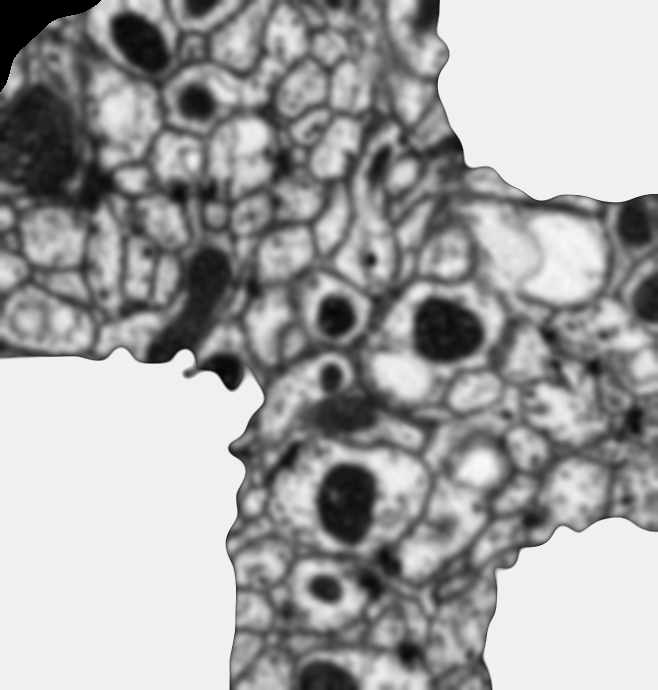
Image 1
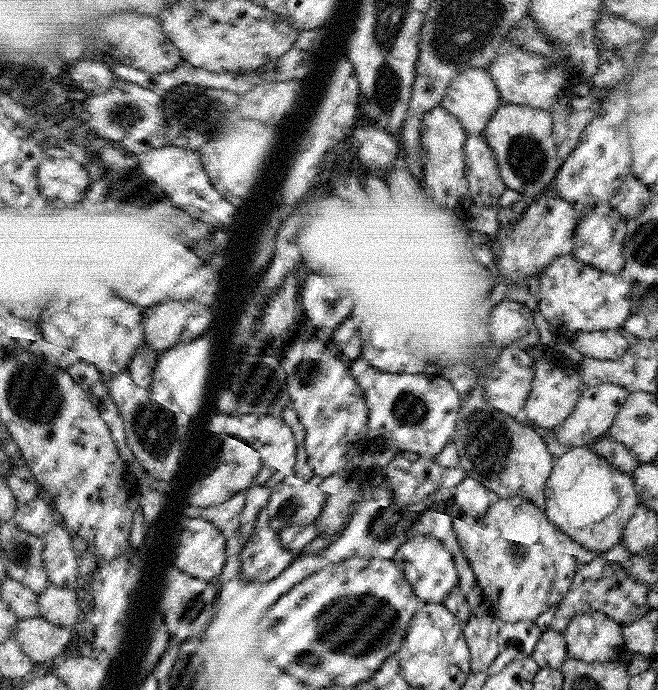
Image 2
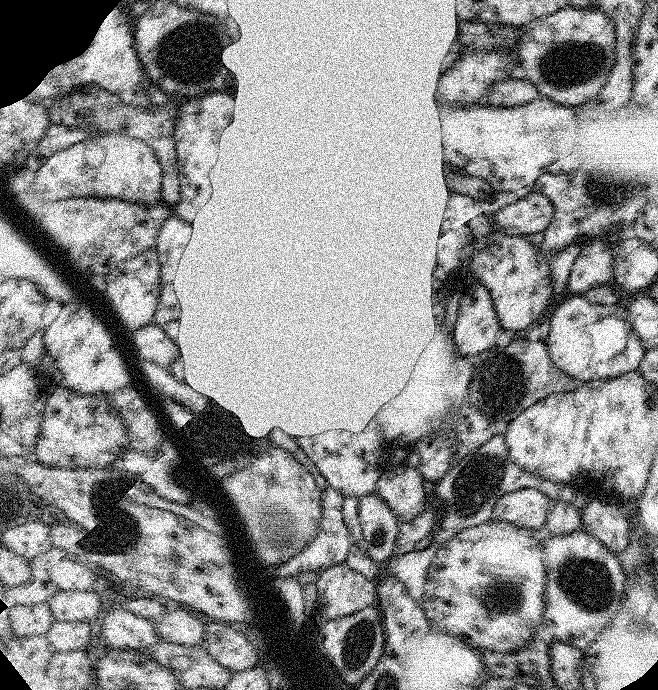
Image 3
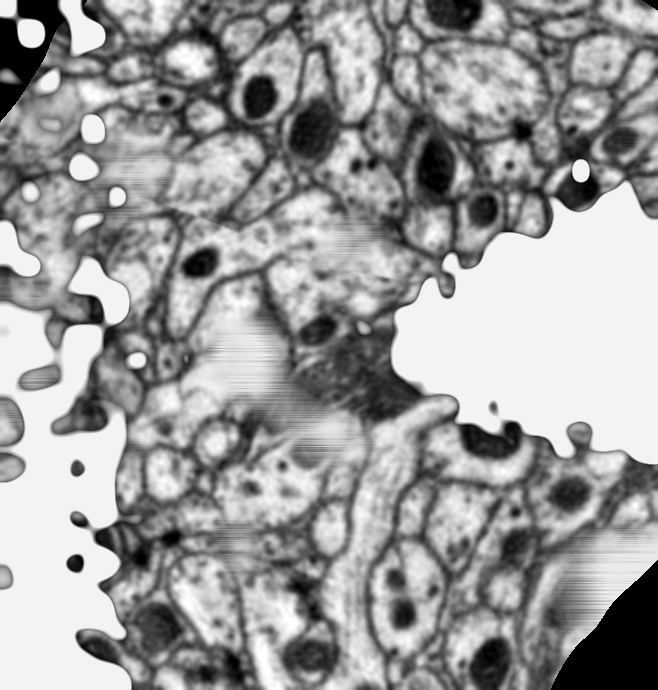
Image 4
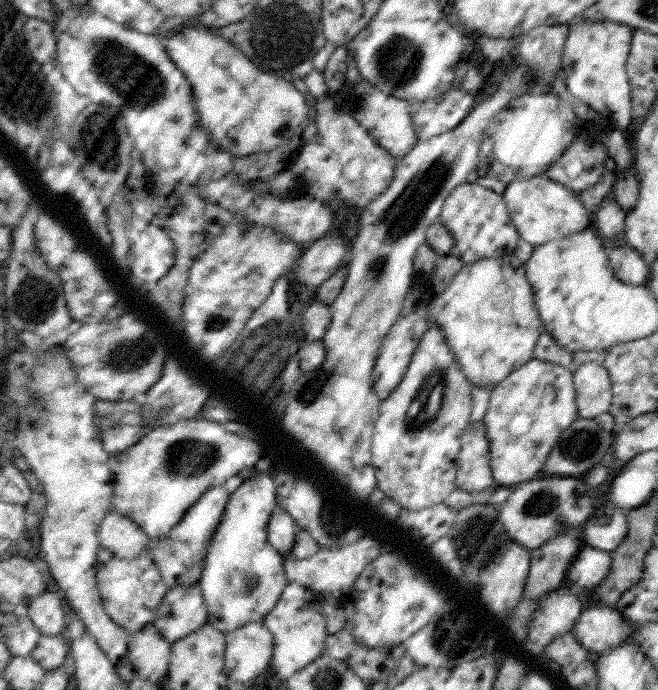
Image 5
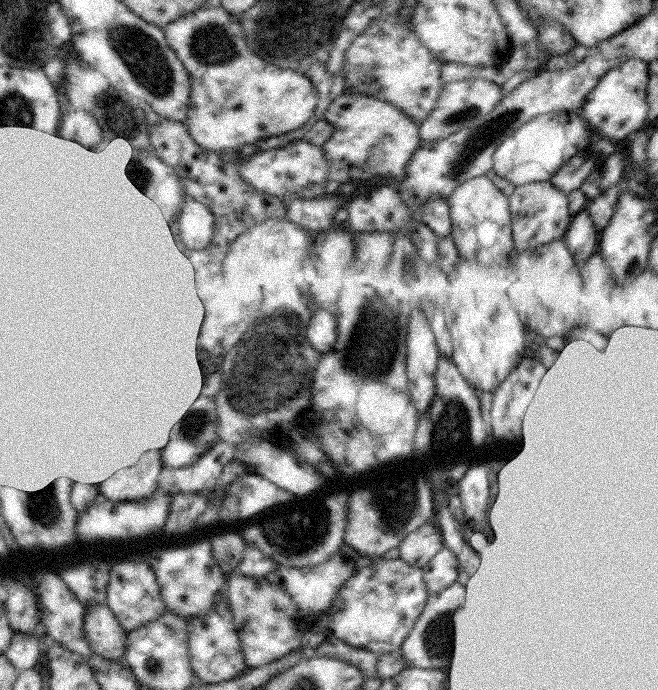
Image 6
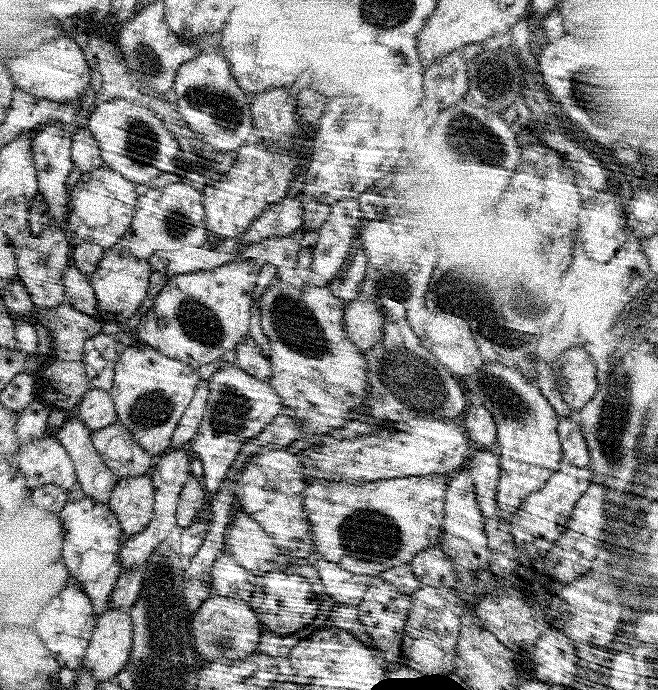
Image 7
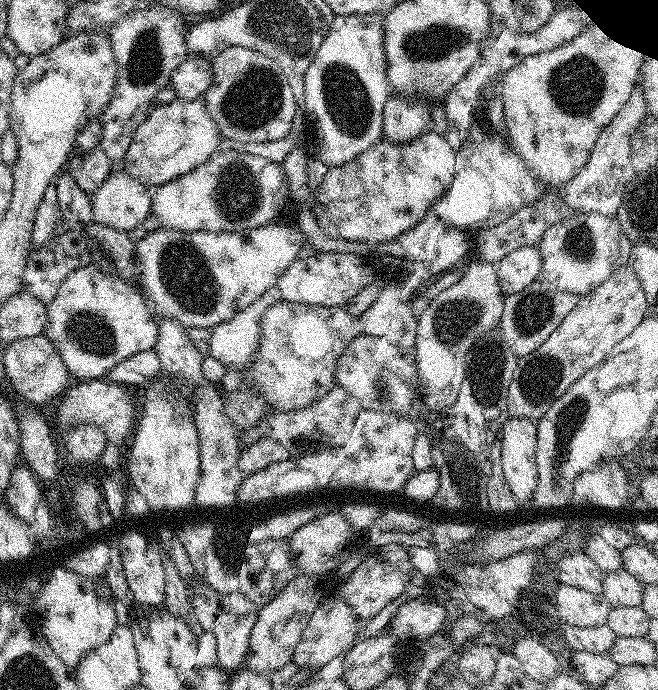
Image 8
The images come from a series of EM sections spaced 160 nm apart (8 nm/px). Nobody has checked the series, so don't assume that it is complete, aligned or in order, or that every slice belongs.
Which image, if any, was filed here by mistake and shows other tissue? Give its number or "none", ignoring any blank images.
none

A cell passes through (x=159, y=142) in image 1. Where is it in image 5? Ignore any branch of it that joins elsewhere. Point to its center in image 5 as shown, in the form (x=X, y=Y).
(x=579, y=303)

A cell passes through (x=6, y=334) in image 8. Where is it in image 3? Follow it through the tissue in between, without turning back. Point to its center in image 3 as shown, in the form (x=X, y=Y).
(x=529, y=216)

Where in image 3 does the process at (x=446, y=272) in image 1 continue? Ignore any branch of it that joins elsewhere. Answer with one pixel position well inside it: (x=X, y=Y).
(x=214, y=137)

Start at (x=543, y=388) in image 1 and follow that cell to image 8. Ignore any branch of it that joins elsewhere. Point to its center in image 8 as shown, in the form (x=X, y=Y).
(x=580, y=256)

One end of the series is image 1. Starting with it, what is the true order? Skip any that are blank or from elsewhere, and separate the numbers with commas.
1, 2, 3, 4, 5, 6, 7, 8

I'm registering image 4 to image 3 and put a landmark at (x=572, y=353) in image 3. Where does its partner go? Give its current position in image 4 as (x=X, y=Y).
(x=284, y=89)

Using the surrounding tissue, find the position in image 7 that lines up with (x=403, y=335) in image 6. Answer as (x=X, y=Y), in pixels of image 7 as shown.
(x=275, y=332)

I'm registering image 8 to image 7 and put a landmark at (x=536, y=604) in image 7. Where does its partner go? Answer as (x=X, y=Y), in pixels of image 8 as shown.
(x=418, y=577)

